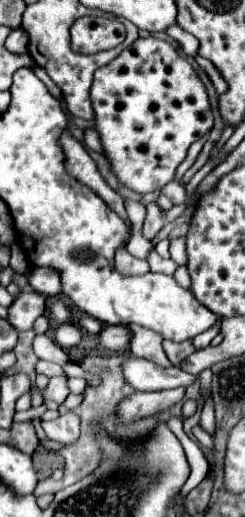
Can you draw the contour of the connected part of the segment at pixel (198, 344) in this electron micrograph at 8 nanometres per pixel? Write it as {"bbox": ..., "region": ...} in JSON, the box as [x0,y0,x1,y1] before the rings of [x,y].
{"bbox":[194,319,220,349],"region":[[[220,319],[216,321],[214,327],[210,327],[210,329],[204,331],[204,333],[200,333],[200,337],[194,337],[194,347],[196,347],[196,349],[204,349],[204,347],[208,347],[210,341],[212,341],[218,333],[220,333]]]}

